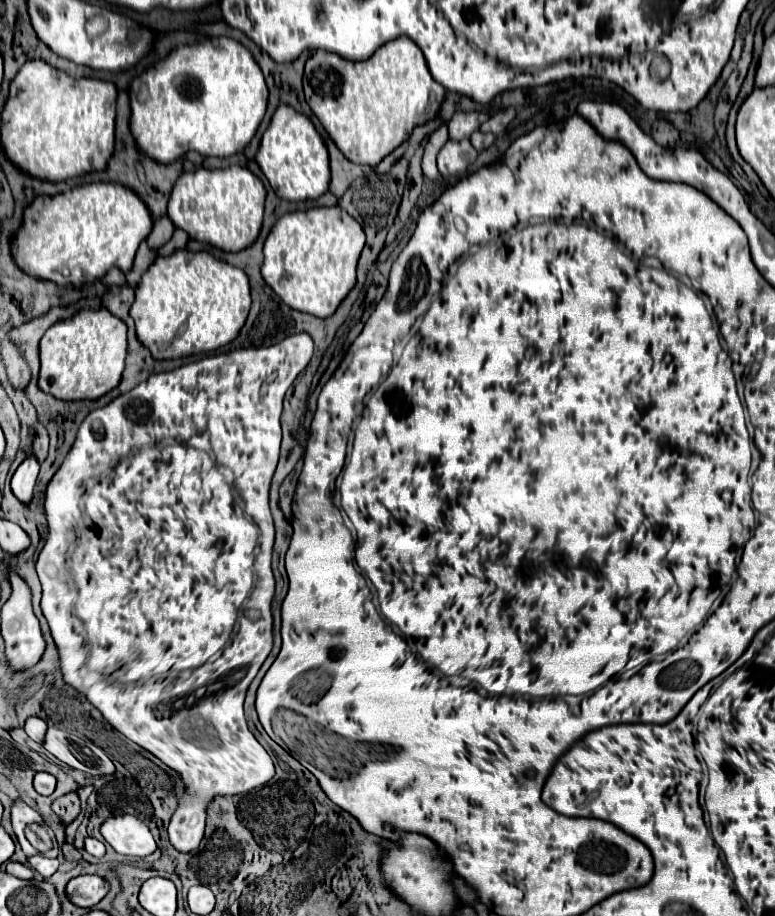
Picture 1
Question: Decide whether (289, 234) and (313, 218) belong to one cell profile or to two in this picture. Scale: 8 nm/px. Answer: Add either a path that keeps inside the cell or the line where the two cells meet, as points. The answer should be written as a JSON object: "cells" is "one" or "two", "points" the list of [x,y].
{"cells":"one","points":[[291,226],[312,228]]}

